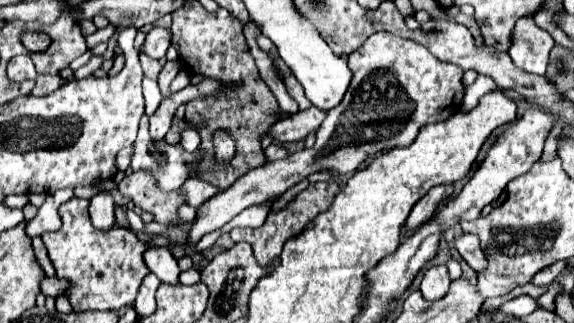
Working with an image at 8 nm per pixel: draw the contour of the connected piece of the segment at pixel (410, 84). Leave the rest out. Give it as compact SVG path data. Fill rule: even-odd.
M377 32L349 54L347 66L353 72L347 94L341 104L327 112L313 148L291 154L285 160L275 160L253 168L241 176L231 188L219 192L197 208L189 244L197 244L205 234L223 228L241 210L261 204L273 196L281 196L287 188L321 170L335 170L339 174L353 174L359 164L377 152L391 148L405 148L413 142L421 126L447 120L459 110L463 102L463 70L455 64L441 62L431 52L407 38L389 32Z

